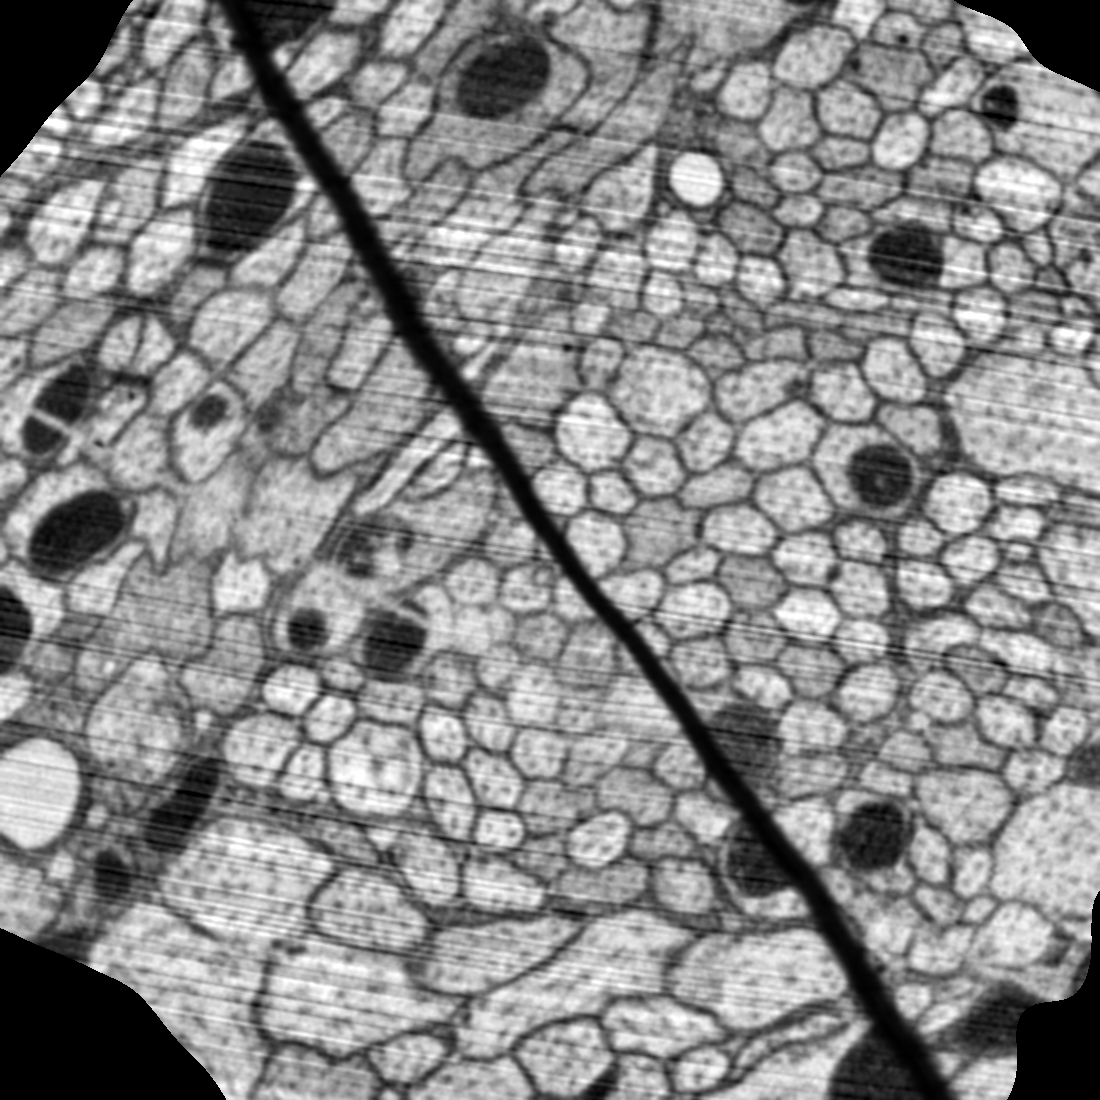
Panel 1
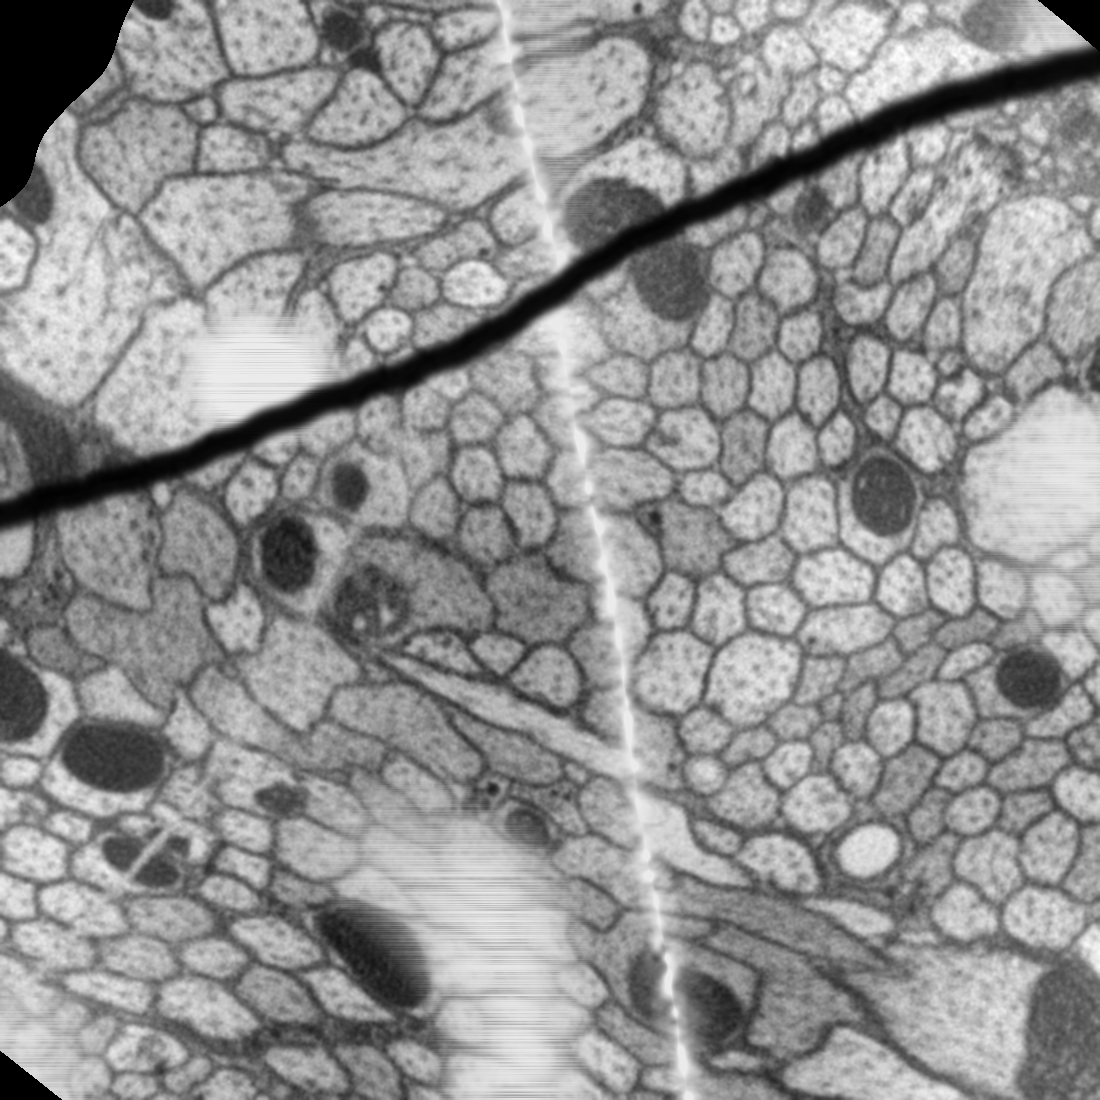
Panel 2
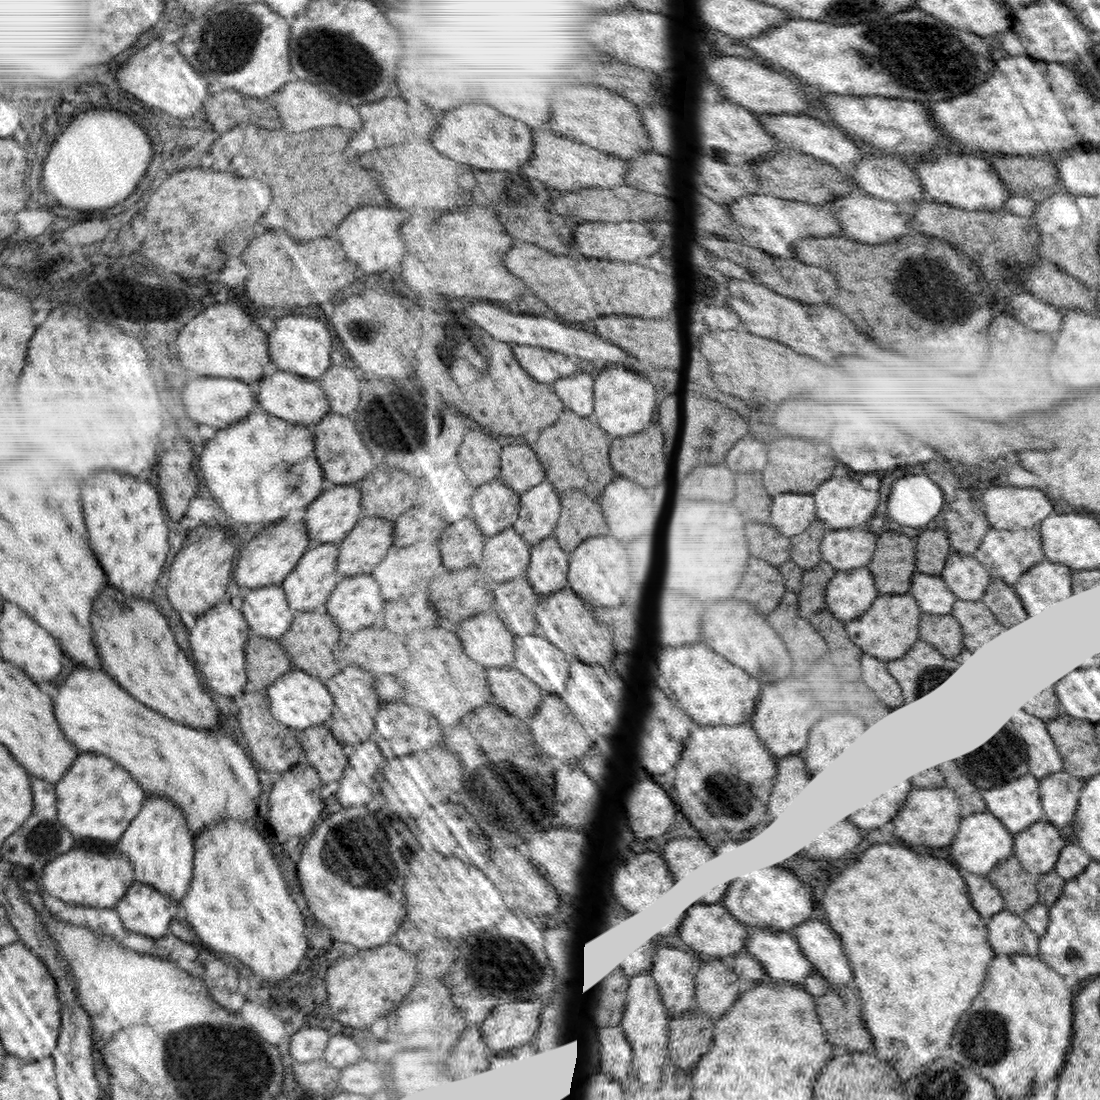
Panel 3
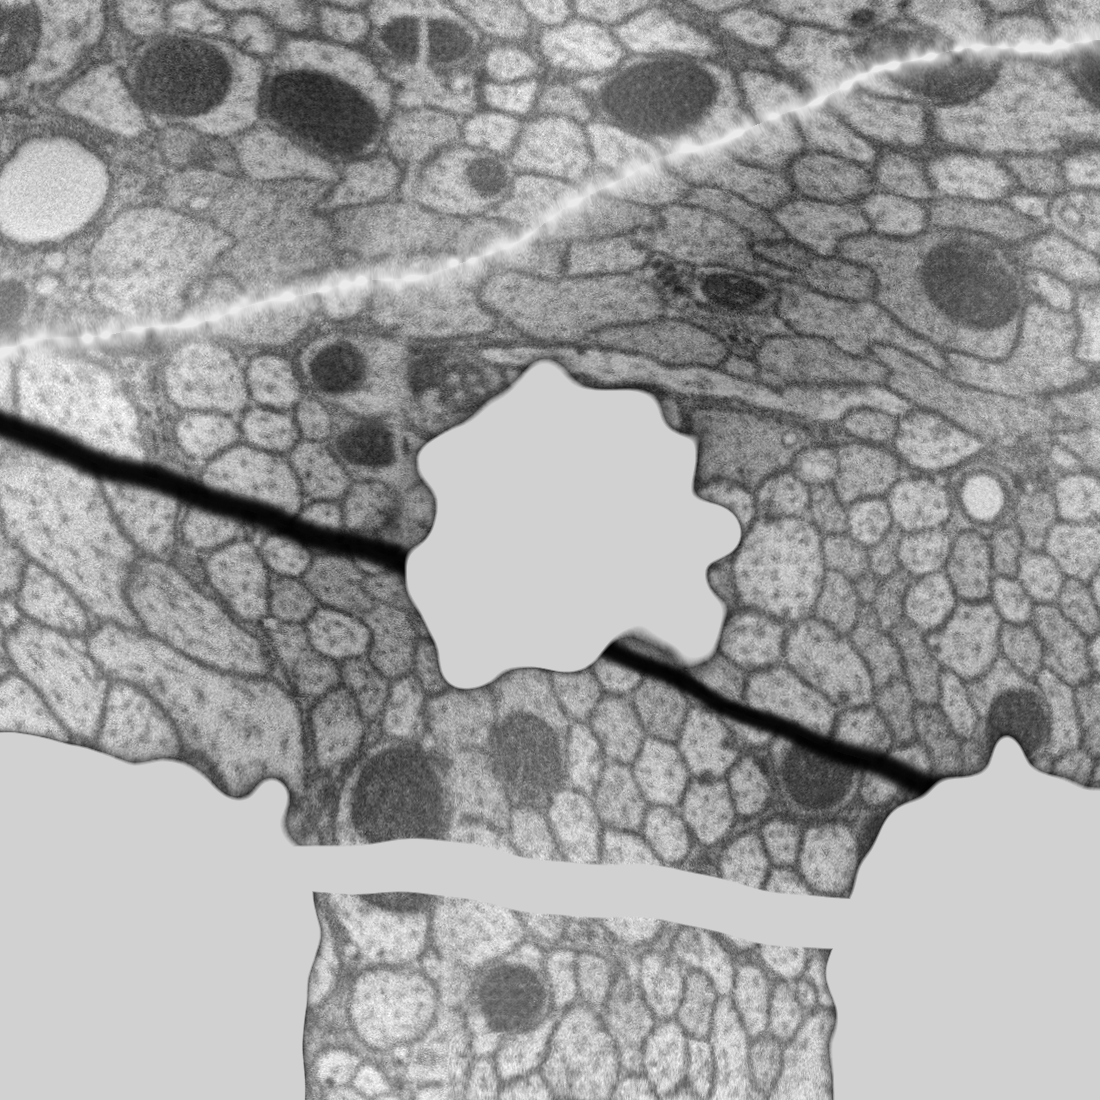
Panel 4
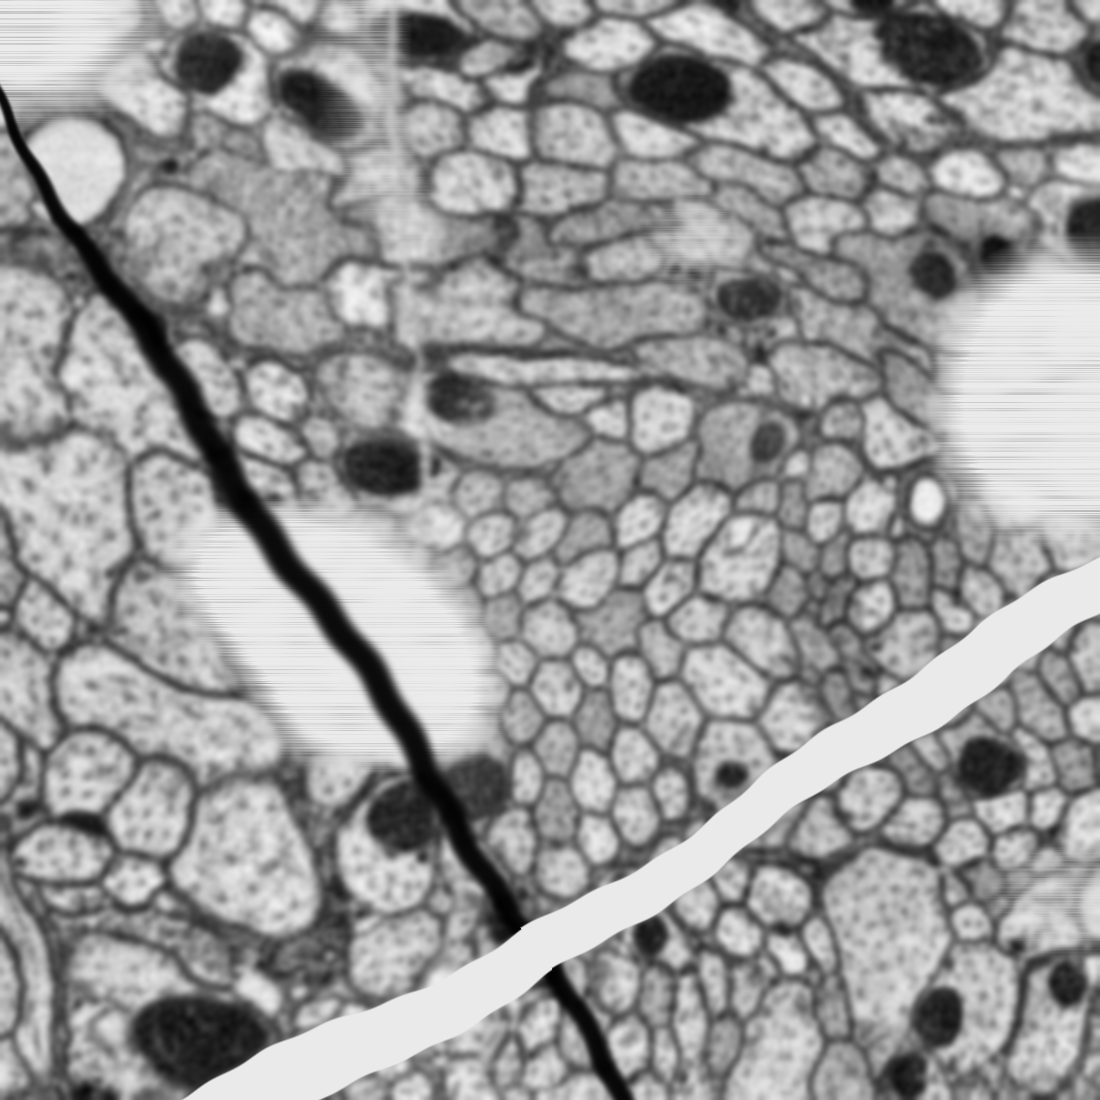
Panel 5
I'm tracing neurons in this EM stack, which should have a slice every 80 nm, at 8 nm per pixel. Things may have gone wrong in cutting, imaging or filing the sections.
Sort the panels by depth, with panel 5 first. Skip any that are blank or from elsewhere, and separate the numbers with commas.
5, 3, 1, 4, 2

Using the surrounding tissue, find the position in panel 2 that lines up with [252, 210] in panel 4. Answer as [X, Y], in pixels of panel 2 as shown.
[141, 650]

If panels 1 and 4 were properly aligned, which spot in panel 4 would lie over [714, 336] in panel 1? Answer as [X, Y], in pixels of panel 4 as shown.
[851, 589]

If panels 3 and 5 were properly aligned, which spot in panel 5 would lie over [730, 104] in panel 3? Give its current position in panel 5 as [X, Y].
[770, 99]

